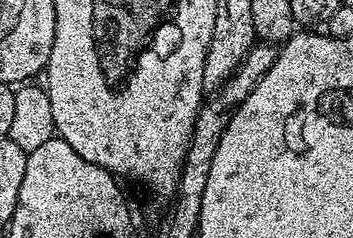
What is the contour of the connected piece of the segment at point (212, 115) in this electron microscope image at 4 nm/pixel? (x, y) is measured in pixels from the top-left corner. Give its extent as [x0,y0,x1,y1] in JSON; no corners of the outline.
[177,45,278,197]

